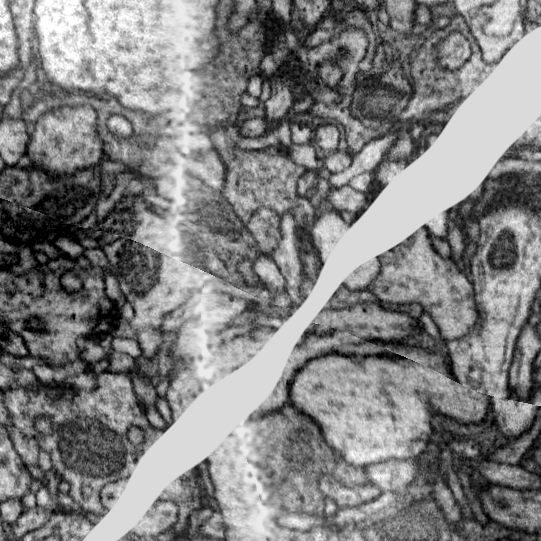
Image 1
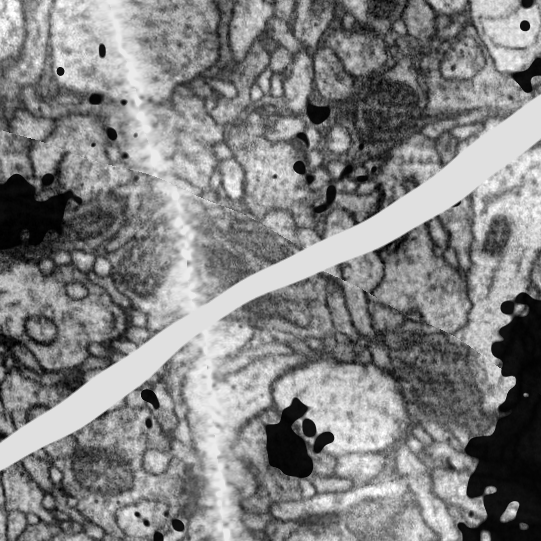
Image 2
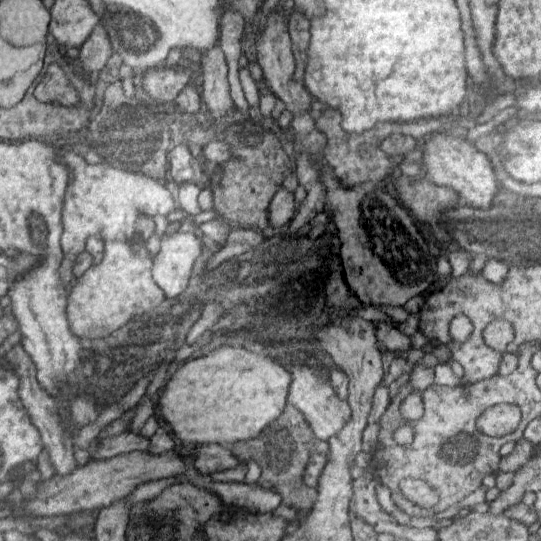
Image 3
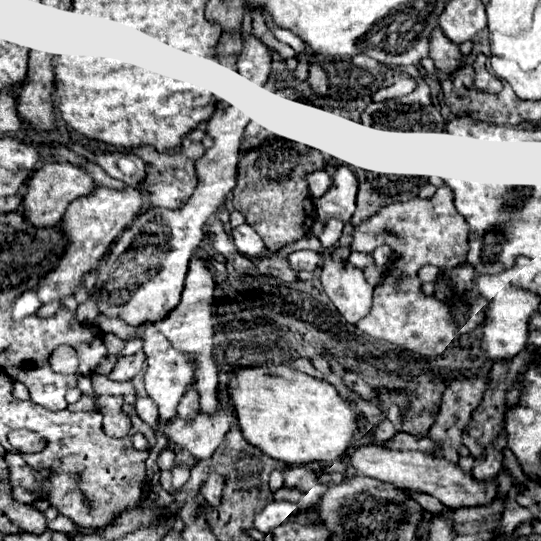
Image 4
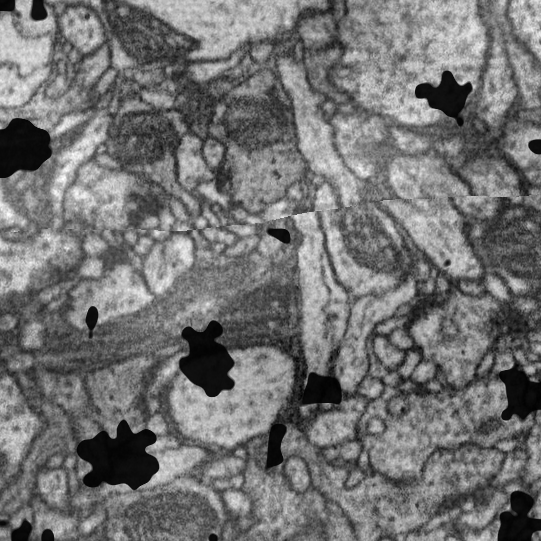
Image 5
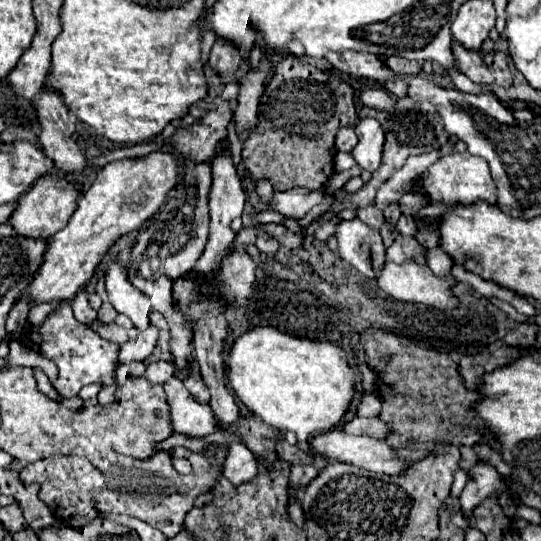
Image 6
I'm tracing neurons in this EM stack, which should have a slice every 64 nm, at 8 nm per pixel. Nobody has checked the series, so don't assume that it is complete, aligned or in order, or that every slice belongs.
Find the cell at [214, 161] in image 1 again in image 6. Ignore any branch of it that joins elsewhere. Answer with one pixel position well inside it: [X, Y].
[296, 203]

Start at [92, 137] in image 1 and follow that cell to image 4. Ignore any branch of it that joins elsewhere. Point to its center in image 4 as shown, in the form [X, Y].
[55, 186]

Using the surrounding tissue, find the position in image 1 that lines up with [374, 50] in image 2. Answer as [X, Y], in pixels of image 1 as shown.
[363, 47]

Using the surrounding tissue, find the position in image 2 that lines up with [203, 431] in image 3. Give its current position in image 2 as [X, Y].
[356, 442]

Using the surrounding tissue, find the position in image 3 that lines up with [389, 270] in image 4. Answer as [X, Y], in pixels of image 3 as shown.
[134, 241]

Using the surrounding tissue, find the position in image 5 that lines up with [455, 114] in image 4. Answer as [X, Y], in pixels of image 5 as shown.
[91, 122]

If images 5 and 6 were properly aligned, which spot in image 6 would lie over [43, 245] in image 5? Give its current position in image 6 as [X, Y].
[489, 231]

